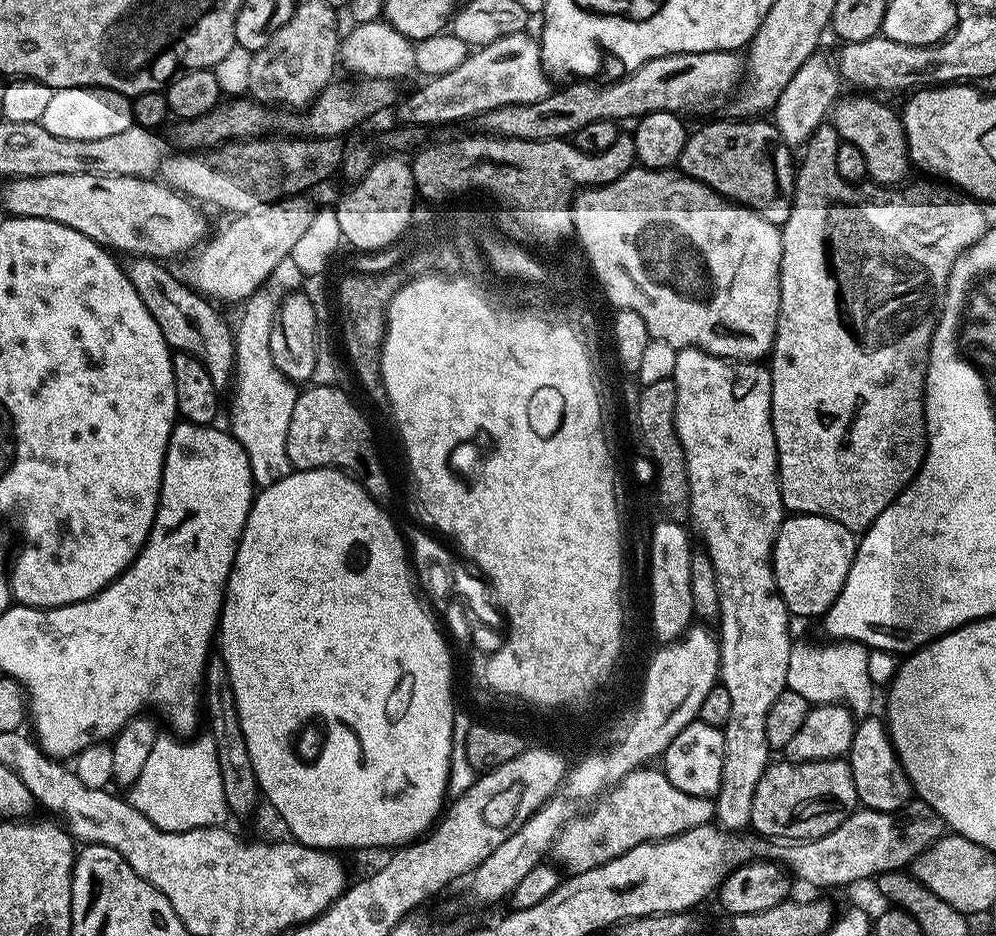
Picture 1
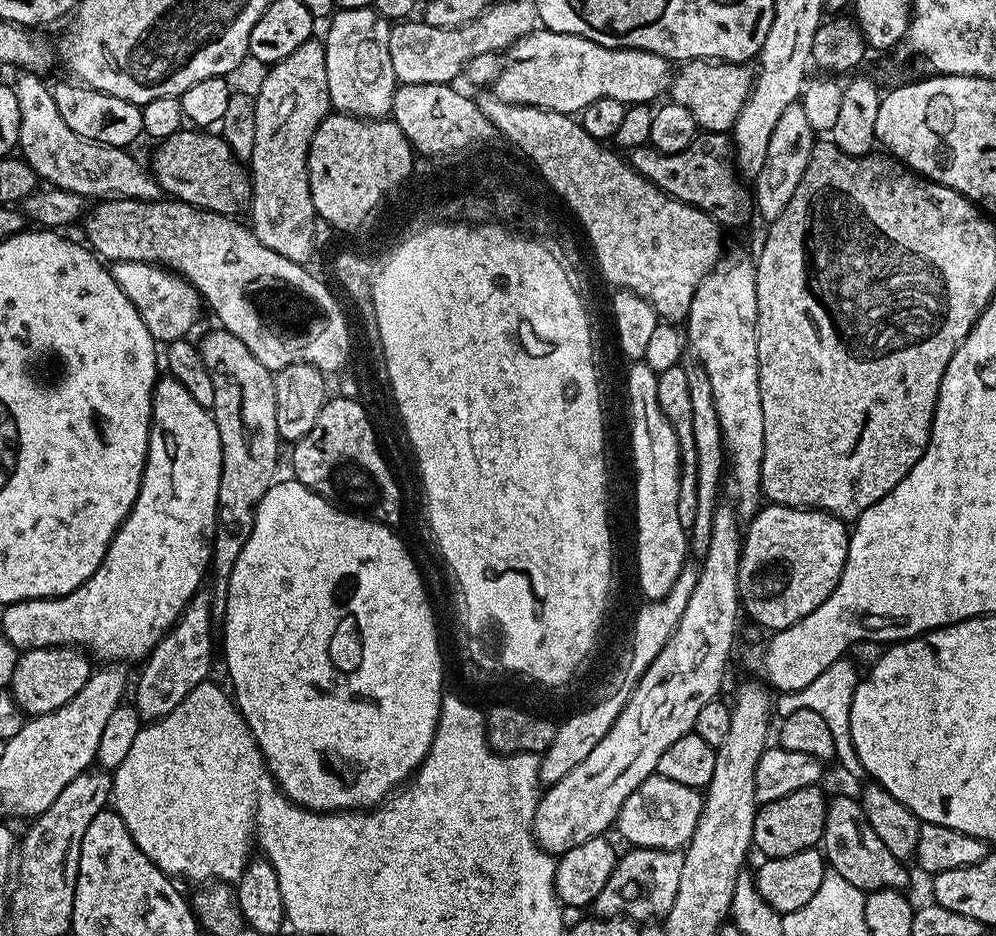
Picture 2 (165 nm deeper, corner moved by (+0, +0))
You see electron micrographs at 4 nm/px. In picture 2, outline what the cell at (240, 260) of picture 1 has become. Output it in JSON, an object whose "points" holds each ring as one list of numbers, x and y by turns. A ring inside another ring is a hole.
{"points":[[117,260,110,268,114,282,122,286,122,294,134,302,146,330,161,345,167,346,172,340,183,340,189,335,192,323,200,316,202,297,180,274,165,270,159,264,143,264,129,260]]}

